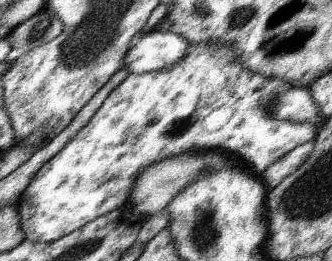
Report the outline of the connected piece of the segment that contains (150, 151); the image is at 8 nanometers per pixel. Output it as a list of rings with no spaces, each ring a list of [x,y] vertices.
[[[199,42],[199,44],[187,44],[187,54],[183,56],[183,60],[179,60],[175,66],[167,68],[167,70],[153,70],[153,72],[143,72],[143,74],[133,74],[128,72],[127,76],[122,80],[101,103],[101,106],[97,109],[97,112],[93,114],[93,118],[89,118],[87,124],[81,127],[81,130],[77,131],[77,134],[61,147],[61,150],[57,151],[57,154],[53,158],[48,158],[47,162],[37,170],[37,174],[29,180],[29,184],[25,186],[23,194],[19,197],[17,202],[19,222],[21,224],[21,232],[23,232],[23,238],[27,242],[32,243],[48,243],[57,240],[59,237],[65,236],[73,230],[81,228],[84,224],[113,211],[123,211],[127,207],[129,196],[131,196],[131,190],[135,186],[135,180],[137,176],[143,172],[143,168],[147,168],[149,164],[153,162],[159,162],[159,160],[165,160],[169,156],[179,156],[179,154],[198,153],[199,151],[207,151],[212,149],[221,150],[223,152],[231,152],[242,160],[243,164],[250,165],[255,172],[259,175],[263,174],[263,170],[273,164],[275,160],[279,160],[281,156],[285,156],[287,152],[293,150],[296,146],[303,144],[315,136],[316,128],[315,124],[307,122],[299,123],[289,120],[279,120],[279,118],[273,118],[271,112],[267,112],[273,96],[277,94],[283,94],[286,90],[299,89],[299,86],[291,86],[279,78],[267,78],[267,76],[259,76],[259,74],[253,74],[249,70],[245,70],[235,54],[233,54],[233,46],[223,46],[219,42]]]

